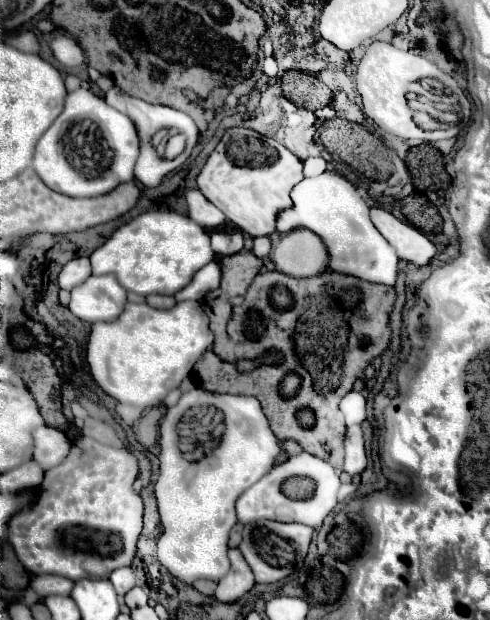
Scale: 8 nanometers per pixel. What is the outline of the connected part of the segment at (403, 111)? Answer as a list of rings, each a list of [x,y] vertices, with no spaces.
[[[374,41],[368,45],[362,61],[356,69],[356,87],[362,97],[364,113],[384,131],[402,137],[402,139],[416,139],[416,125],[412,121],[412,109],[408,107],[406,93],[408,83],[416,81],[416,73],[412,69],[414,57],[410,53],[404,53],[396,49],[392,43]]]

